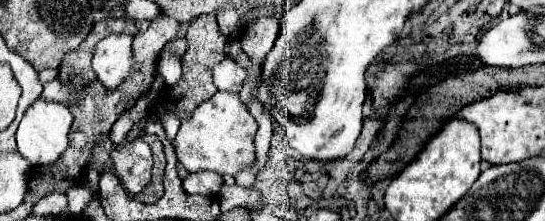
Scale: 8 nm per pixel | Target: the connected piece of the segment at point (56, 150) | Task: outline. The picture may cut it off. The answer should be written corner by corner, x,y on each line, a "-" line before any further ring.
41,97
36,101
38,101
38,107
35,107
34,102
27,109
16,132
18,153
24,155
24,159
32,167
54,163
66,151
66,147
68,147
68,129
72,125
72,113
68,111
68,107
61,103
44,101

